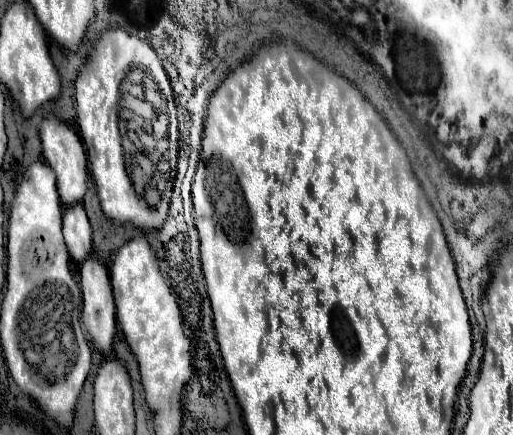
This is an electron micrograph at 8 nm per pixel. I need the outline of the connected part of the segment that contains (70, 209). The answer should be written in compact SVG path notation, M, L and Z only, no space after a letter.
M81 203L63 205L63 235L73 261L83 261L91 253L91 225Z

